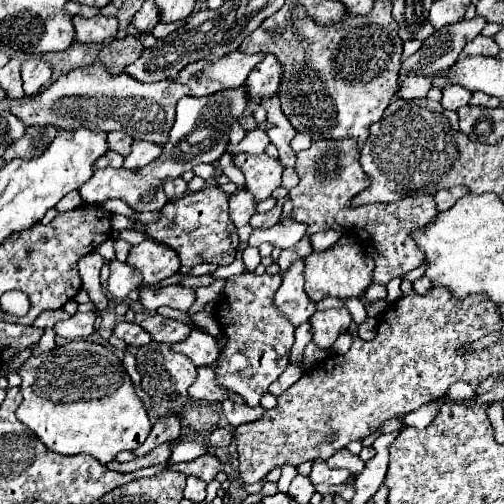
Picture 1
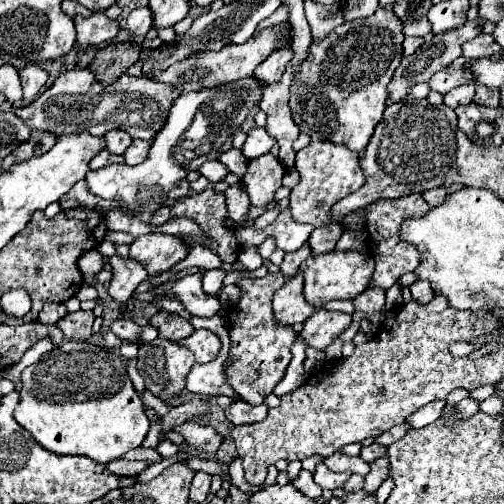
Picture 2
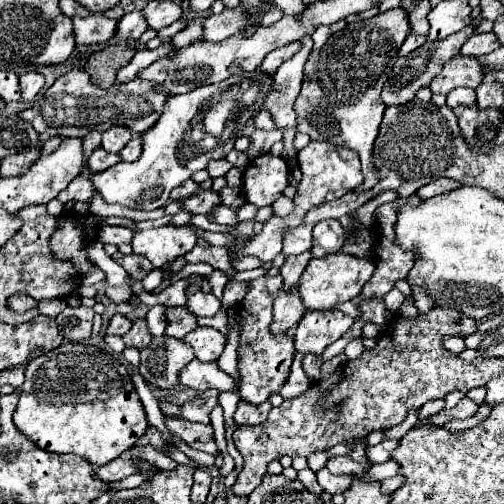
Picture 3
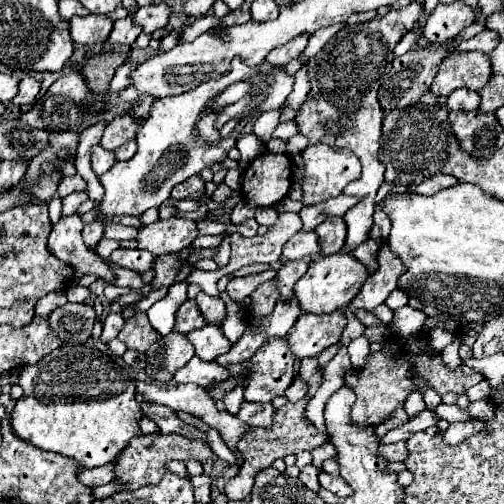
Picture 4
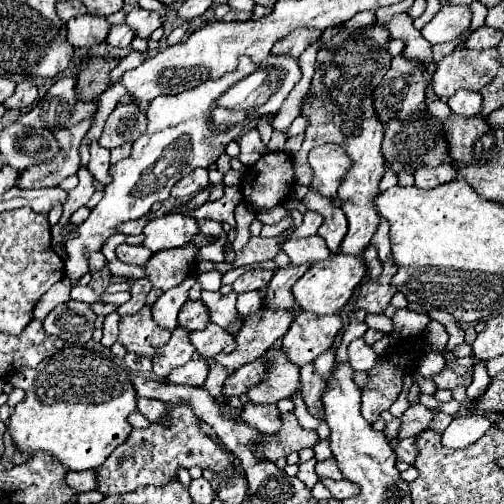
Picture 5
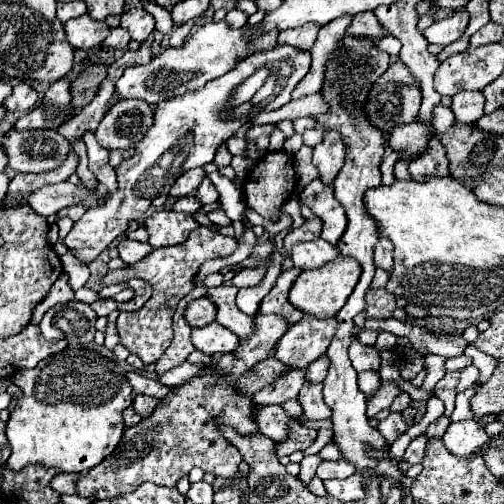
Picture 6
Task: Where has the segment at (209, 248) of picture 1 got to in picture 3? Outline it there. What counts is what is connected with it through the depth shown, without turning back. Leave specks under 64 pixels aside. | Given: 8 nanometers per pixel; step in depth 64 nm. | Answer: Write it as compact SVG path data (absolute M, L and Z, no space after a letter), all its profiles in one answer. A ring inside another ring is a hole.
M198 190L190 198L182 200L180 204L190 214L204 214L204 216L208 216L212 212L212 208L216 208L220 204L220 194L214 192L214 190Z

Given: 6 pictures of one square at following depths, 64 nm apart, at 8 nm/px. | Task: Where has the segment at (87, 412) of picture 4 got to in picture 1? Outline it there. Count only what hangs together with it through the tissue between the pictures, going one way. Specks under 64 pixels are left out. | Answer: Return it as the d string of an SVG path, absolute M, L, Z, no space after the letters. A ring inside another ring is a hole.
M76 340L64 346L56 346L52 352L30 358L18 370L22 376L22 396L24 402L18 408L16 416L22 424L36 432L36 436L56 454L90 454L102 464L116 458L122 450L138 448L152 430L148 422L148 412L134 392L132 380L122 368L120 358L102 344L90 340Z

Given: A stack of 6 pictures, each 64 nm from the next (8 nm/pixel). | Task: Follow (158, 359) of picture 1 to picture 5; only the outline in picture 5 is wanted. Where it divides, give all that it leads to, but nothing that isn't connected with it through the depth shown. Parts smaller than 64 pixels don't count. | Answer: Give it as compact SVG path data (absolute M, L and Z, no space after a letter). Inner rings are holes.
M176 328L170 340L156 350L152 358L152 372L164 380L164 376L168 376L174 368L186 364L194 352L196 348L188 340L188 332L184 332L184 328Z

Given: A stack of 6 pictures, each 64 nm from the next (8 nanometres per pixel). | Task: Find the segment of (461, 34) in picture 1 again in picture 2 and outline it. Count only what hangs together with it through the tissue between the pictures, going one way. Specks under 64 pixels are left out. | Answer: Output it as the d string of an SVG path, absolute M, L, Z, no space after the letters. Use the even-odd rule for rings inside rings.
M476 18L472 22L466 22L454 30L446 30L442 34L432 34L432 36L426 36L426 42L424 46L420 46L412 56L406 56L402 58L400 62L400 68L396 70L396 76L392 78L392 84L388 84L388 102L394 104L394 102L400 102L408 90L414 86L414 84L420 84L420 82L428 82L432 78L432 74L436 74L438 70L444 70L446 66L450 66L460 54L462 54L462 44L466 40L472 40L474 36L478 36L482 32L482 26L484 26L484 20L482 18Z

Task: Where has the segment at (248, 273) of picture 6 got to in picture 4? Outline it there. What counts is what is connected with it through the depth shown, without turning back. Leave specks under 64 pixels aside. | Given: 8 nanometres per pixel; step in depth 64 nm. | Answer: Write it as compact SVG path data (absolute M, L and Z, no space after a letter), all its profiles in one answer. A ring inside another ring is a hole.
M268 269L266 272L234 278L234 280L228 282L226 292L228 292L228 296L232 298L232 302L240 304L245 297L249 296L256 289L258 284L262 284L266 282L266 280L272 280L276 274L276 270Z

